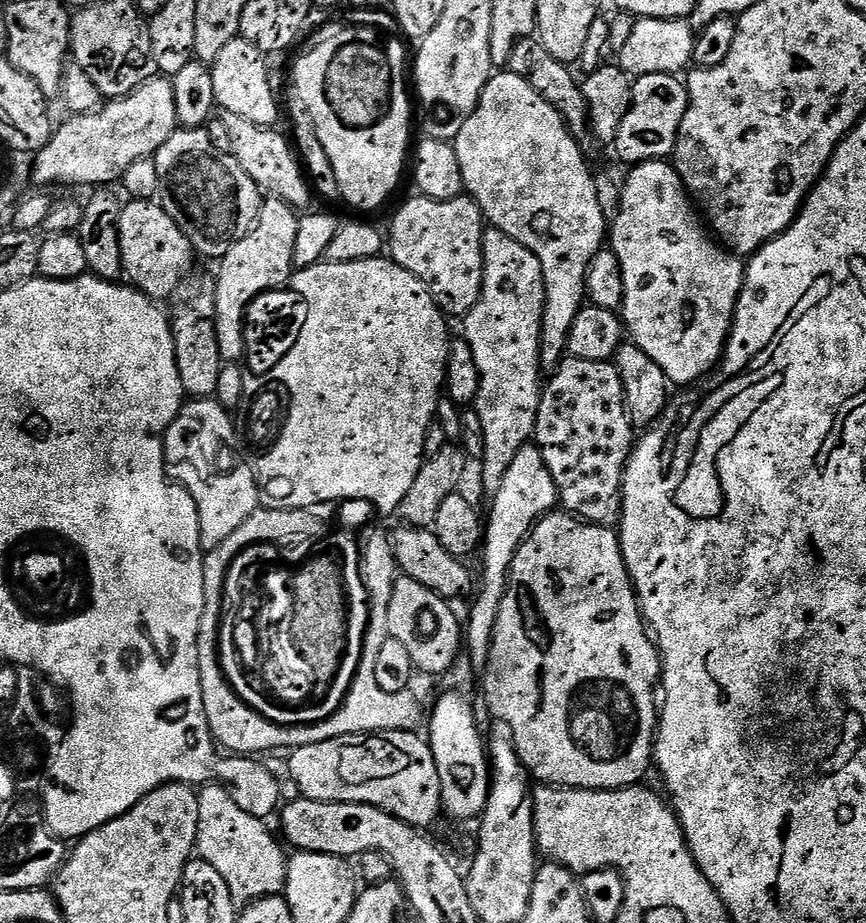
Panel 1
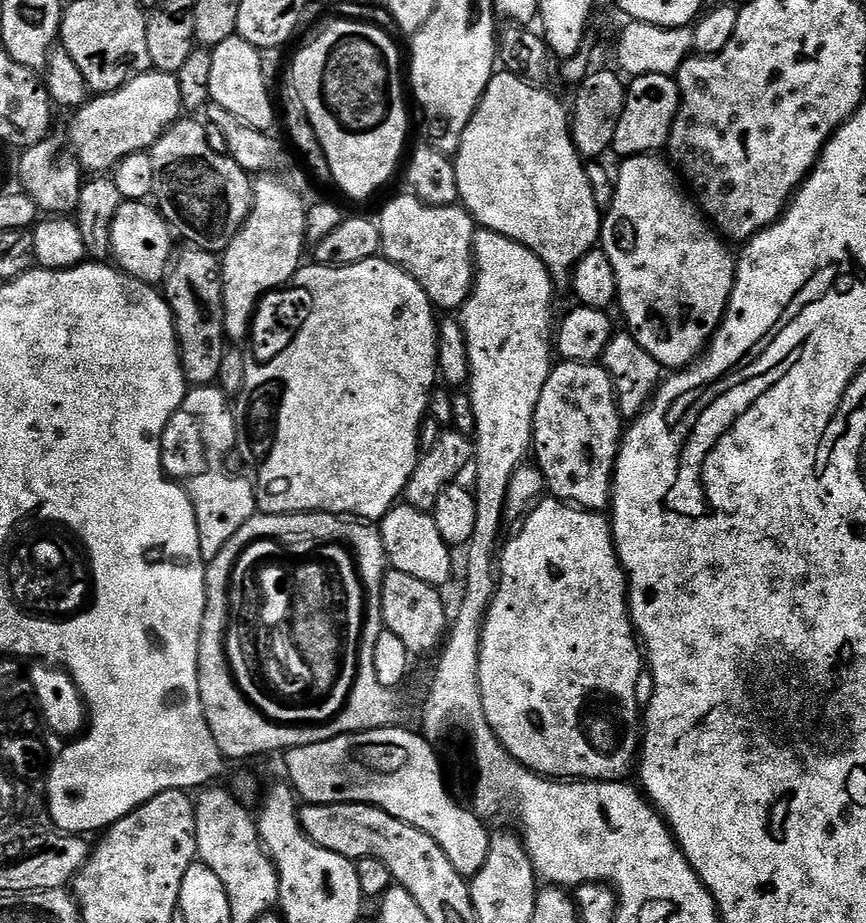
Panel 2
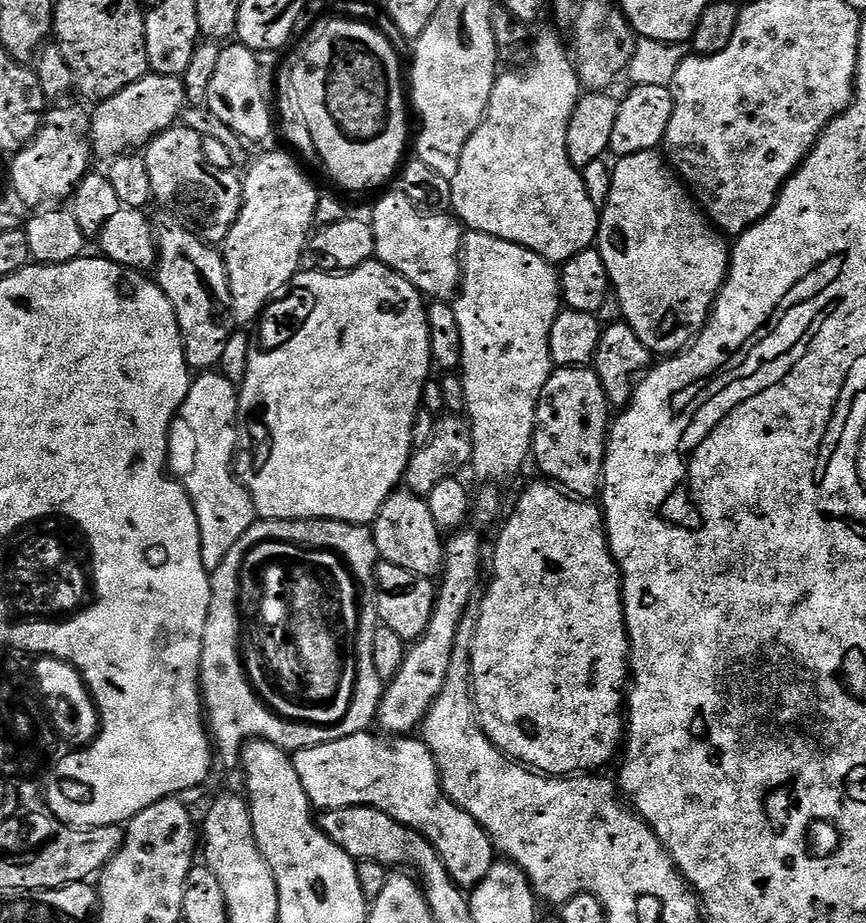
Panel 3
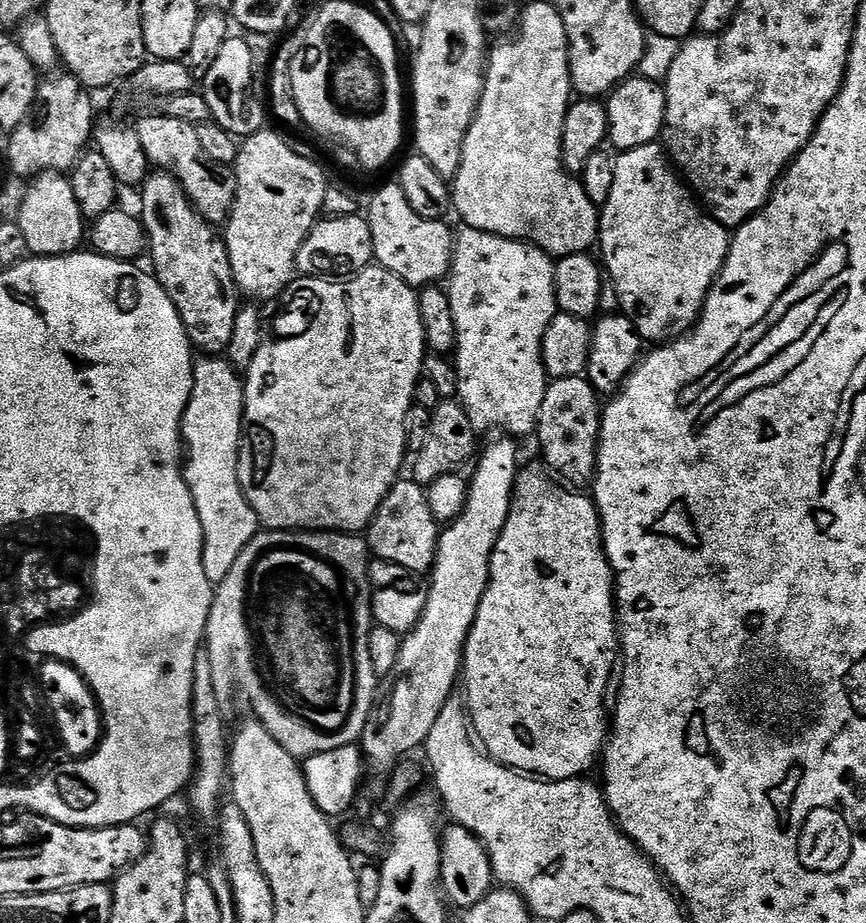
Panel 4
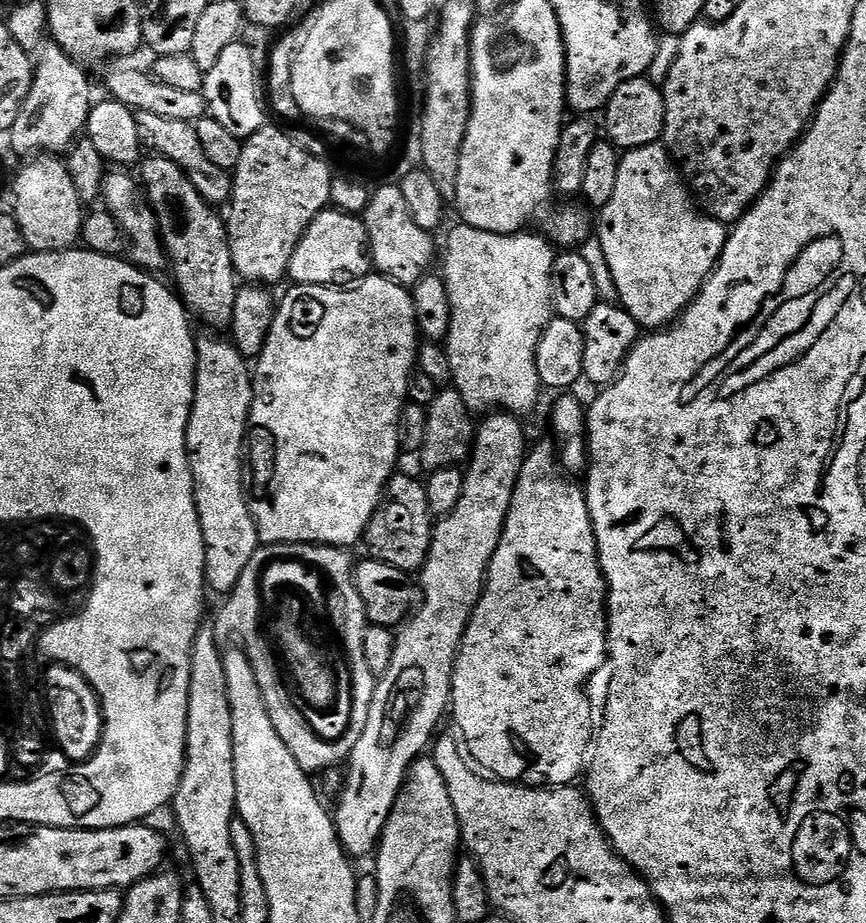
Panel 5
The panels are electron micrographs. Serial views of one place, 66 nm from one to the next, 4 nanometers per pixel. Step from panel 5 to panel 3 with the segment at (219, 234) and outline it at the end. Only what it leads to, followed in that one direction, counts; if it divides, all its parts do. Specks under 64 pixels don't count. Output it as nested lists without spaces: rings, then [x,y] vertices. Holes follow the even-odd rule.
[[[175,223],[159,229],[154,279],[174,310],[189,369],[203,374],[219,369],[226,342],[234,331],[230,278],[226,274],[223,251],[206,243],[183,223]]]

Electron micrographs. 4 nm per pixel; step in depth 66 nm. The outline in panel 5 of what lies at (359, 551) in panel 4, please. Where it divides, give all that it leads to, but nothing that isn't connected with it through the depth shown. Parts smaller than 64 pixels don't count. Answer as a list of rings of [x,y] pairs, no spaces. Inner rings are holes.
[[[261,544],[256,549],[254,558],[246,562],[246,570],[242,570],[242,578],[234,586],[234,590],[227,593],[224,605],[220,608],[220,613],[216,616],[214,631],[217,637],[240,636],[239,643],[245,652],[248,653],[250,662],[254,666],[254,674],[258,678],[258,690],[262,690],[262,702],[266,702],[266,710],[270,713],[270,722],[274,726],[284,724],[284,738],[282,742],[288,740],[286,744],[296,744],[296,755],[294,758],[302,766],[302,770],[309,774],[323,773],[325,770],[336,766],[336,763],[343,761],[352,751],[352,747],[362,738],[362,730],[366,730],[366,714],[370,714],[370,702],[374,698],[377,677],[370,674],[370,666],[366,662],[366,654],[362,647],[362,638],[368,628],[368,615],[366,614],[366,605],[362,602],[362,594],[358,594],[356,585],[356,566],[357,561],[352,560],[353,553],[343,548],[326,546],[325,544]],[[316,556],[336,556],[336,560],[320,560],[324,564],[325,572],[332,572],[332,580],[336,580],[336,588],[344,588],[344,592],[332,592],[332,608],[344,608],[344,640],[348,640],[348,652],[352,652],[352,668],[356,671],[356,712],[354,713],[354,727],[340,744],[316,744],[312,736],[308,736],[308,728],[305,727],[305,721],[296,716],[296,708],[288,704],[288,696],[284,696],[284,688],[280,688],[280,680],[276,680],[276,668],[272,668],[272,646],[265,629],[262,627],[262,605],[260,603],[260,579],[265,568],[269,564],[283,560],[298,560],[307,565],[310,561],[316,560]],[[348,612],[356,612],[356,616],[348,616]],[[261,626],[261,629],[260,629]],[[265,636],[265,637],[264,637]],[[332,764],[332,765],[331,765]],[[324,768],[324,769],[323,769]]]

